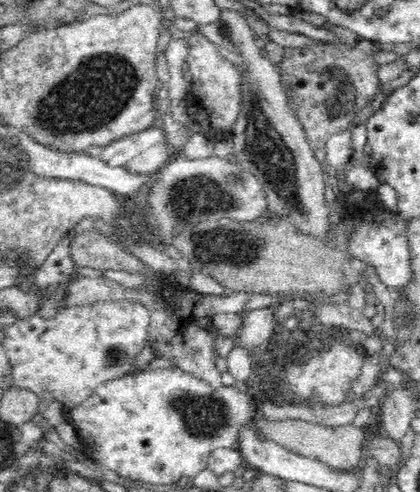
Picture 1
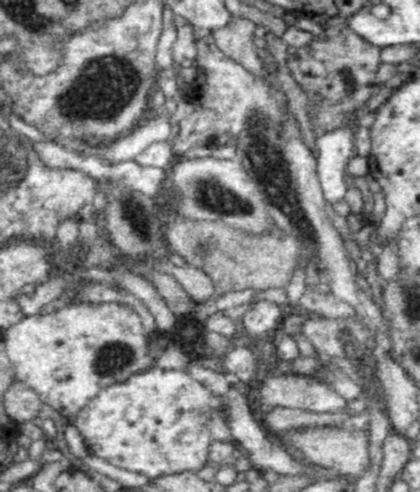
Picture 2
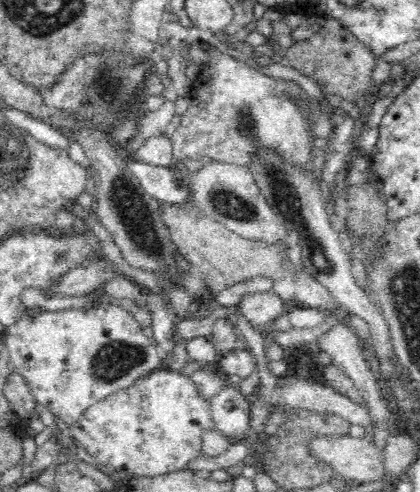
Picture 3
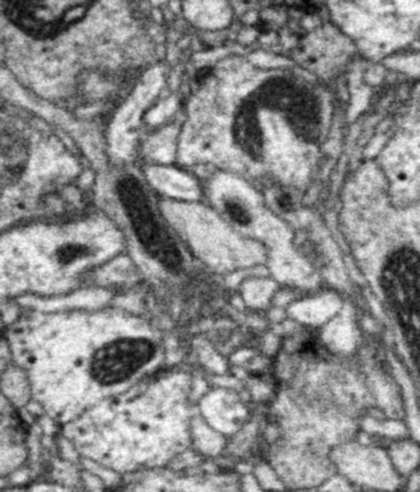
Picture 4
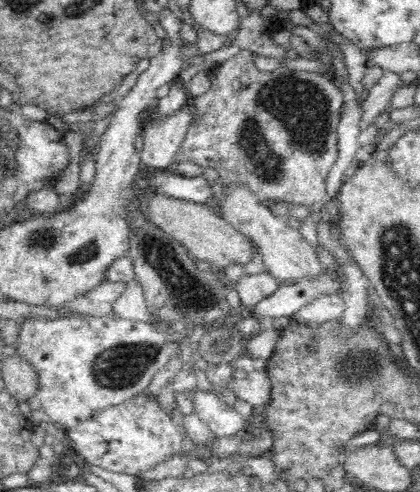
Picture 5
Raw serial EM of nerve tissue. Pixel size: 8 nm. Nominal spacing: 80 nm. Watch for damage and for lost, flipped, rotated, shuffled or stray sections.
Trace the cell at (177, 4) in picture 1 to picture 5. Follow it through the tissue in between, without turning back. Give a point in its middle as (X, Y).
(213, 11)

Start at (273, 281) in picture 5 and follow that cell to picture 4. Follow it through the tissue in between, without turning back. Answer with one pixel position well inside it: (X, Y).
(256, 291)

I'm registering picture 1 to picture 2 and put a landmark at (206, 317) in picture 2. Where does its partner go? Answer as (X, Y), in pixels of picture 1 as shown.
(207, 316)

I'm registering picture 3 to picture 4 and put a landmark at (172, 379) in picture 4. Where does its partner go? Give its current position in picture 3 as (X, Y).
(173, 383)

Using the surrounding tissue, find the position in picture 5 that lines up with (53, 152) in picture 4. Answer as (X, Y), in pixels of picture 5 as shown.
(52, 152)

